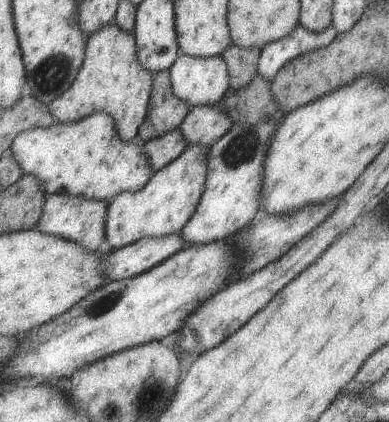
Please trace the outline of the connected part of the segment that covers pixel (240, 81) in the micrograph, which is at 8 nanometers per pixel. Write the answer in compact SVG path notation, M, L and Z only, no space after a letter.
M232 44L222 57L228 67L230 88L245 89L258 74L261 50L258 48L241 49Z

